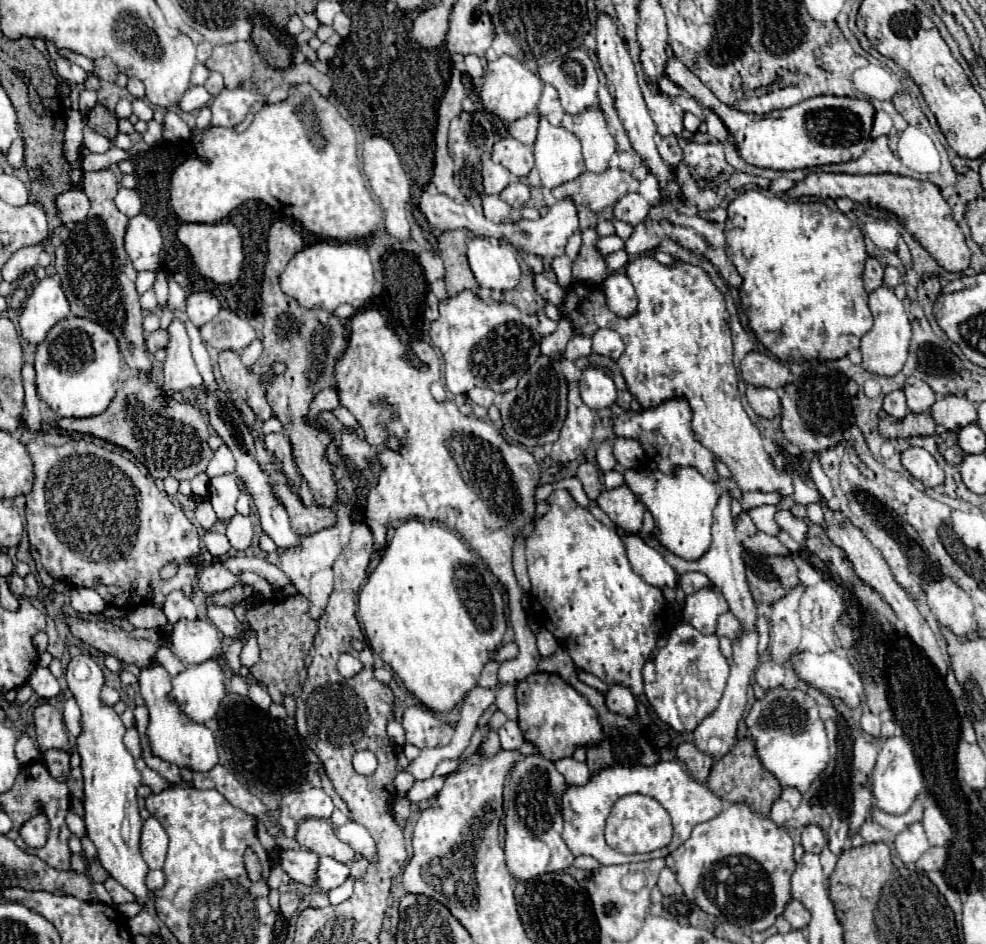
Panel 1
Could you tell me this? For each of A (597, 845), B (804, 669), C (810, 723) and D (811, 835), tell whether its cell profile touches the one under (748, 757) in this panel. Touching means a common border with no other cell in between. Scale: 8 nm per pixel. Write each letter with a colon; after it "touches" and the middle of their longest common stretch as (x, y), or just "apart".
A: touches (714, 792)
B: apart
C: touches (763, 764)
D: apart

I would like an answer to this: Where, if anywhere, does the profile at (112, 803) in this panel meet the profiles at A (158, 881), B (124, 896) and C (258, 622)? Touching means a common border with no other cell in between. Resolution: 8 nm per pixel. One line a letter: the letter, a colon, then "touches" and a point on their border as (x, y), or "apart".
A: touches (145, 881)
B: touches (123, 887)
C: apart

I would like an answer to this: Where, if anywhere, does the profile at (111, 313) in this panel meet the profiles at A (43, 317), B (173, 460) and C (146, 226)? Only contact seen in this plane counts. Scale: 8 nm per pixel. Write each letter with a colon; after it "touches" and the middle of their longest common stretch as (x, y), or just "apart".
A: touches (64, 291)
B: touches (140, 371)
C: touches (125, 249)

